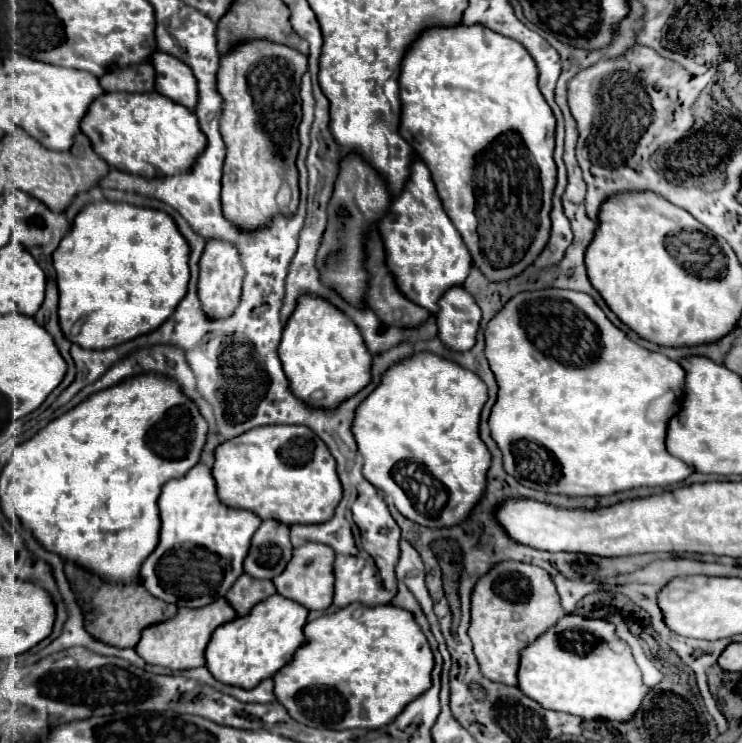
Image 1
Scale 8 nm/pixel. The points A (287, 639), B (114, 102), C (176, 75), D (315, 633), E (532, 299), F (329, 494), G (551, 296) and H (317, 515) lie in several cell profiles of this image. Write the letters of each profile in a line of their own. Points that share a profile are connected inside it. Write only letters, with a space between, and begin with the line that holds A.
A
B
C
D
E G
F H

